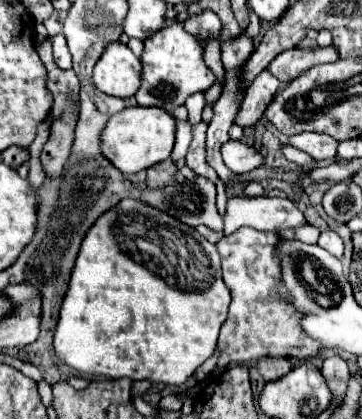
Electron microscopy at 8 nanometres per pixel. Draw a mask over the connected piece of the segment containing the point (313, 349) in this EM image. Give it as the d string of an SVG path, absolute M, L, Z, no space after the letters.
M240 227L238 231L226 235L218 241L218 251L222 257L224 283L232 293L232 303L228 309L228 319L220 329L218 349L220 359L216 373L222 373L228 365L242 365L260 357L318 357L322 347L304 335L298 325L296 311L286 303L284 293L276 293L280 265L274 257L274 247L278 243L276 233L256 231L252 227Z

